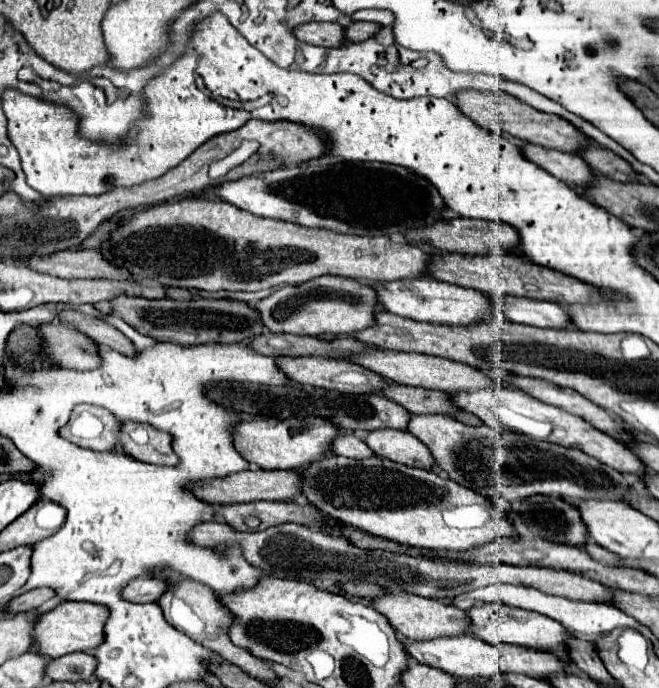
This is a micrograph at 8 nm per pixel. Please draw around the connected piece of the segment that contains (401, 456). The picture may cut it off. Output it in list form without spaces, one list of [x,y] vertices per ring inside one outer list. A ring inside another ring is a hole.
[[[396,429],[370,431],[366,443],[370,445],[370,449],[374,449],[376,455],[388,457],[390,461],[426,471],[436,469],[436,459],[430,453],[430,449],[420,439],[416,439],[406,431],[396,431]]]

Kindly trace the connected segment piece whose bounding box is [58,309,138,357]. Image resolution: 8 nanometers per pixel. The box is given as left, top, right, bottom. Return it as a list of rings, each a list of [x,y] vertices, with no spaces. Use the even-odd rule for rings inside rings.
[[[64,309],[64,311],[58,313],[58,317],[66,319],[66,321],[72,321],[72,325],[76,325],[80,331],[88,331],[88,335],[92,335],[92,339],[96,343],[100,343],[104,347],[110,347],[110,349],[126,355],[126,357],[134,357],[134,353],[138,353],[134,343],[124,333],[120,333],[116,327],[108,325],[102,319],[78,313],[74,309]]]

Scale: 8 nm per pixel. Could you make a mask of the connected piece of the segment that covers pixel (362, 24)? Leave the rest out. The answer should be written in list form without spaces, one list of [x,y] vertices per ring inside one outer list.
[[[356,21],[356,23],[352,23],[346,29],[346,39],[348,41],[354,41],[354,43],[360,43],[360,41],[366,41],[366,39],[374,37],[378,31],[380,31],[380,25],[378,23],[372,23],[372,21]]]

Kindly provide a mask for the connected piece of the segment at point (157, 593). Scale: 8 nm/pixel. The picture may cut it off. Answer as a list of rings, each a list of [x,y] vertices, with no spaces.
[[[144,577],[140,581],[132,581],[124,589],[124,597],[134,603],[150,603],[158,601],[166,591],[170,589],[170,583],[160,577]]]

